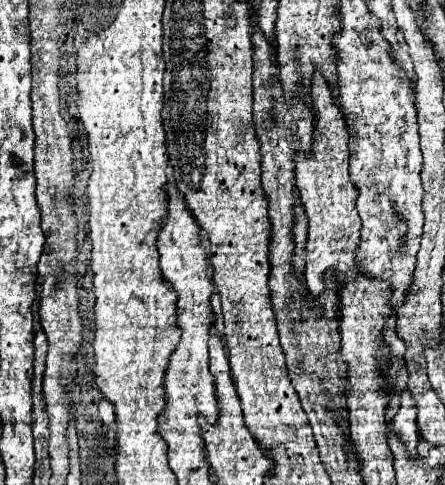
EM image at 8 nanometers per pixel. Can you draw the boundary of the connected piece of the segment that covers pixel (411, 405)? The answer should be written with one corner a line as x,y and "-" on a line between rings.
398,391
400,395
400,409
392,421
392,425
398,429
408,453
412,459
416,459
416,445
418,445
418,427
416,427
416,403
408,391

